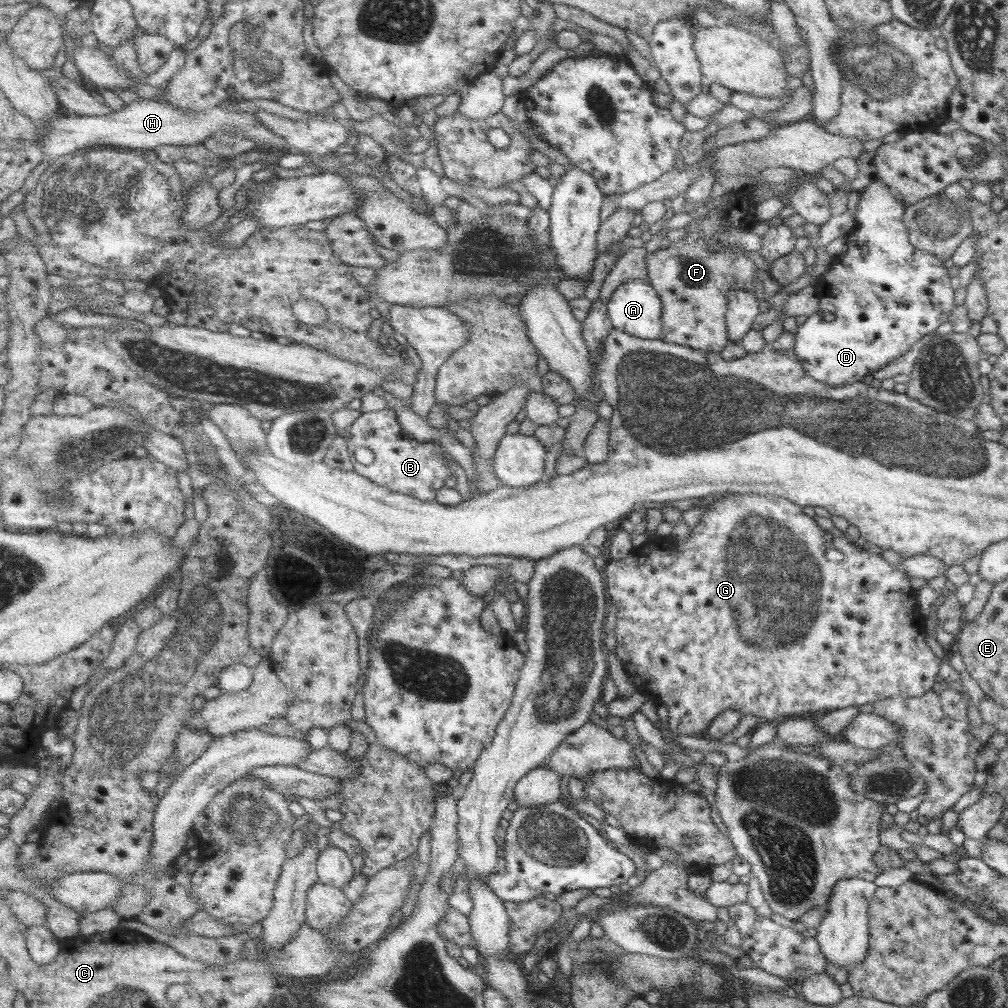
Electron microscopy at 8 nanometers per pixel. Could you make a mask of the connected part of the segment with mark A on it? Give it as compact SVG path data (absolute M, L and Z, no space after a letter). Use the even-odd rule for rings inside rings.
M632 278L617 287L610 296L611 300L606 304L607 312L613 326L617 330L627 331L639 338L663 339L663 303L658 291L649 280Z

